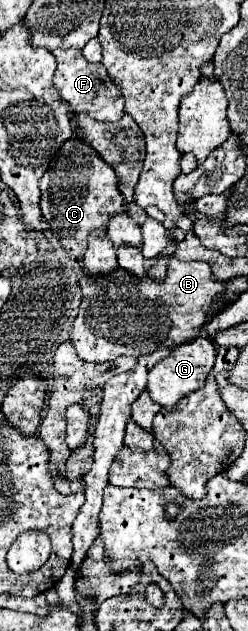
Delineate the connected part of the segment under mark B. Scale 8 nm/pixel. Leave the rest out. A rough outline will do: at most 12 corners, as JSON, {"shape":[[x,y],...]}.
{"shape":[[206,262],[164,282],[82,274],[72,344],[86,362],[194,340],[224,292]]}

